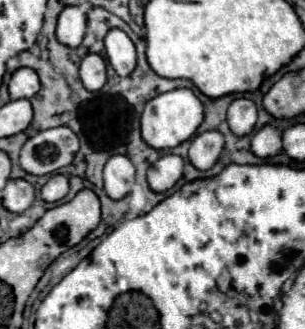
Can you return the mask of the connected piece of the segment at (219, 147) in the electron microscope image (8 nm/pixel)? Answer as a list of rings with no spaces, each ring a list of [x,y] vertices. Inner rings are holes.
[[[205,131],[197,135],[189,147],[189,161],[193,163],[195,169],[201,171],[211,169],[223,151],[223,143],[225,139],[219,131]]]

